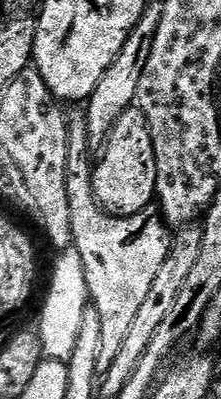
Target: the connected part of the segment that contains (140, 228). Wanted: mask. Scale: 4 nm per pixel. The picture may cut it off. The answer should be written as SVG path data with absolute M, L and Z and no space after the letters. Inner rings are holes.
M74 109L69 112L68 126L68 209L72 209L72 245L79 253L84 265L84 277L87 278L87 293L92 310L98 314L100 325L100 353L96 353L96 369L99 376L109 371L109 366L116 358L120 345L127 336L127 330L135 320L143 300L147 298L148 289L159 272L160 265L170 252L171 236L168 234L168 224L162 218L157 206L145 207L140 213L131 215L108 215L98 205L92 190L92 148L88 141L88 125L85 114Z

